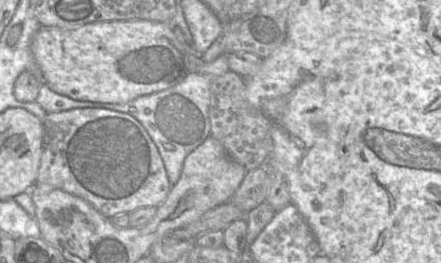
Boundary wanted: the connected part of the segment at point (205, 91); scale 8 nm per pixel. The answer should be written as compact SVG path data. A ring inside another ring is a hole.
M188 72L176 85L162 91L139 96L127 103L78 101L52 91L42 83L35 100L48 114L76 108L109 109L136 118L147 130L163 160L171 186L179 180L186 156L210 135L210 85L218 75Z

